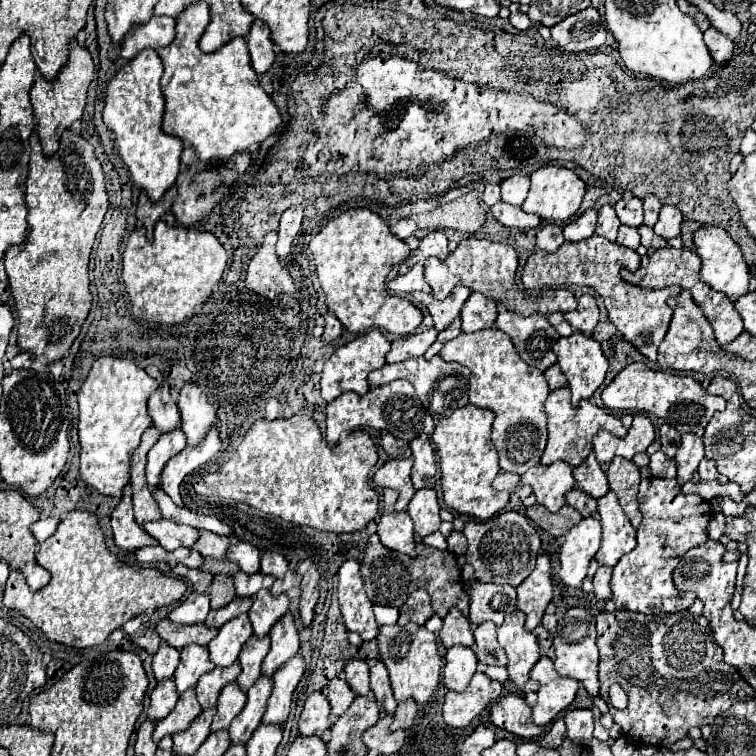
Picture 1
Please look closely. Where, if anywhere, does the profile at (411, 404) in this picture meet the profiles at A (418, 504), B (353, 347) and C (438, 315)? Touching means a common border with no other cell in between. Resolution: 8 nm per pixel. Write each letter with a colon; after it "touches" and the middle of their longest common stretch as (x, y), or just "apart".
A: apart
B: touches (349, 391)
C: apart

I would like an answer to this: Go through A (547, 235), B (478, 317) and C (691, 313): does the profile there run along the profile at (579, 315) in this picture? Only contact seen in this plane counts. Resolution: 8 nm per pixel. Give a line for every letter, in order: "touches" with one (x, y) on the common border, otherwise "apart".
A: apart
B: apart
C: apart

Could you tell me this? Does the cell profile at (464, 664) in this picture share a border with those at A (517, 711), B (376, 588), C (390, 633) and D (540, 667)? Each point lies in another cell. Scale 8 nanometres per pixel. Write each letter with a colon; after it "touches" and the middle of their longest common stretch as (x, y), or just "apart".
A: apart
B: apart
C: touches (442, 667)
D: apart

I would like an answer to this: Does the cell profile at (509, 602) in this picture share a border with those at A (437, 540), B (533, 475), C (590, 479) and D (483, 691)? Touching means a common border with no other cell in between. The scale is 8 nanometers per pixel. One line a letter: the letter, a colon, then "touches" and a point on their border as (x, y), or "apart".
A: apart
B: apart
C: apart
D: apart

